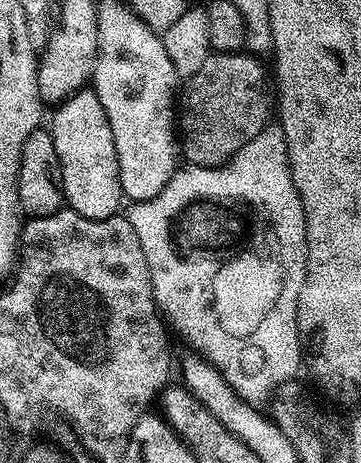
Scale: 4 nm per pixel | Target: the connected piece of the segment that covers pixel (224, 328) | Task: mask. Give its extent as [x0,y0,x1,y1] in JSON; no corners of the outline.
[128,122,306,405]

